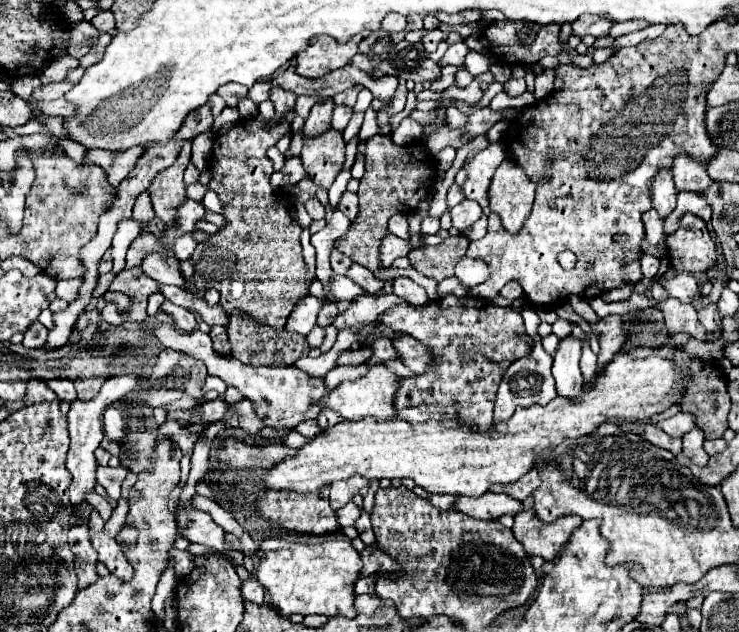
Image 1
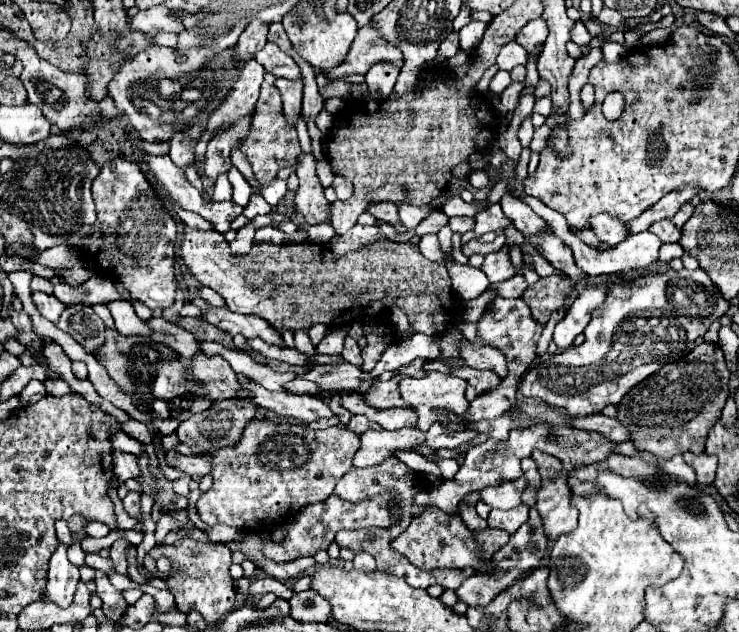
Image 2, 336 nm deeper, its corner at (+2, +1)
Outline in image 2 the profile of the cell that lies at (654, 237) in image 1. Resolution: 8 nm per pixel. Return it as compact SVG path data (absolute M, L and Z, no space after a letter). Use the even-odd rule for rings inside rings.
M608 214L592 216L592 218L588 218L588 222L590 222L588 224L590 230L598 236L598 240L604 242L604 244L608 244L610 248L614 248L618 242L622 242L622 240L628 238L626 226L620 220L610 218Z

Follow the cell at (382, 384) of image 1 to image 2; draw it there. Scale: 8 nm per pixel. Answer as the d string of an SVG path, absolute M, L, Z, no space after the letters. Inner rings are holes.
M430 372L428 376L424 378L404 378L400 382L400 390L402 390L402 398L420 414L418 418L418 428L420 430L428 430L430 425L439 422L450 423L452 430L464 430L466 428L466 420L464 420L464 414L468 410L468 400L464 396L464 390L466 390L466 382L462 378L456 378L452 374L442 374L442 372ZM437 410L443 410L444 413L440 414ZM446 413L454 414L458 416L458 420L449 420Z

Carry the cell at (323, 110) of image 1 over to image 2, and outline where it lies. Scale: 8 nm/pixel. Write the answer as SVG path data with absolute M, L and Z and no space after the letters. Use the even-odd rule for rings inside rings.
M300 154L296 164L300 186L296 190L296 210L310 226L330 222L330 202L324 198L324 188L316 178L316 160L312 154Z

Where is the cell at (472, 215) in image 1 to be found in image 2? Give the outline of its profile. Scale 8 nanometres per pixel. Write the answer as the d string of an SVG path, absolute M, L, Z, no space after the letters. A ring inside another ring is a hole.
M490 204L484 212L476 214L476 228L474 228L474 232L476 232L476 236L480 238L480 236L486 234L486 232L504 230L504 228L510 226L510 224L512 224L512 220L504 216L502 208L500 208L498 204Z

